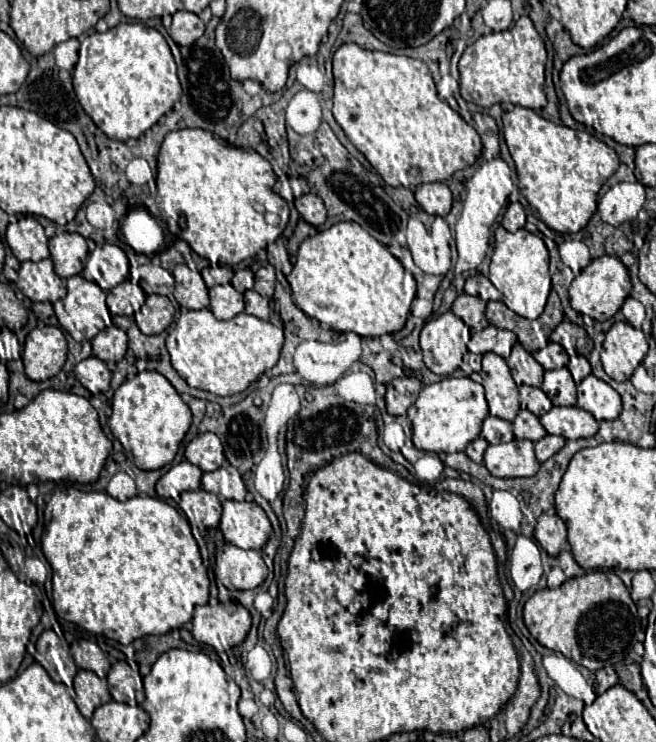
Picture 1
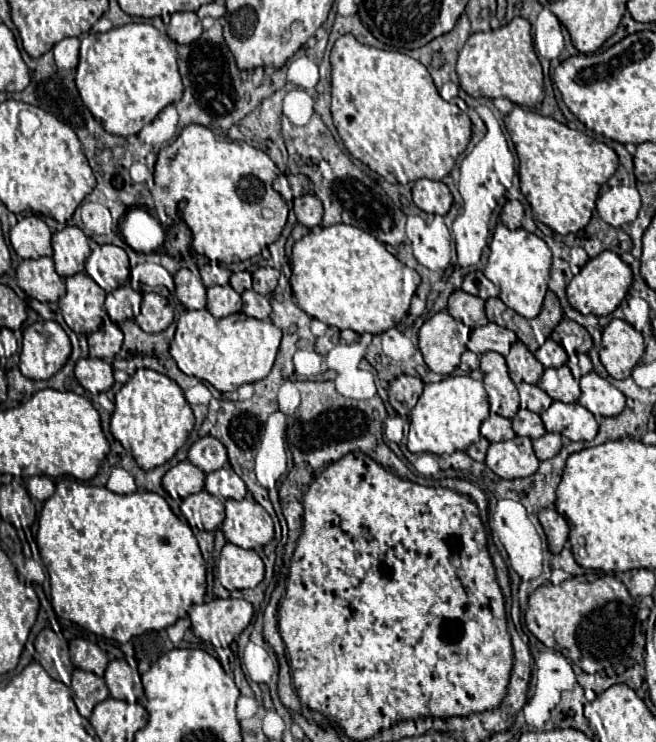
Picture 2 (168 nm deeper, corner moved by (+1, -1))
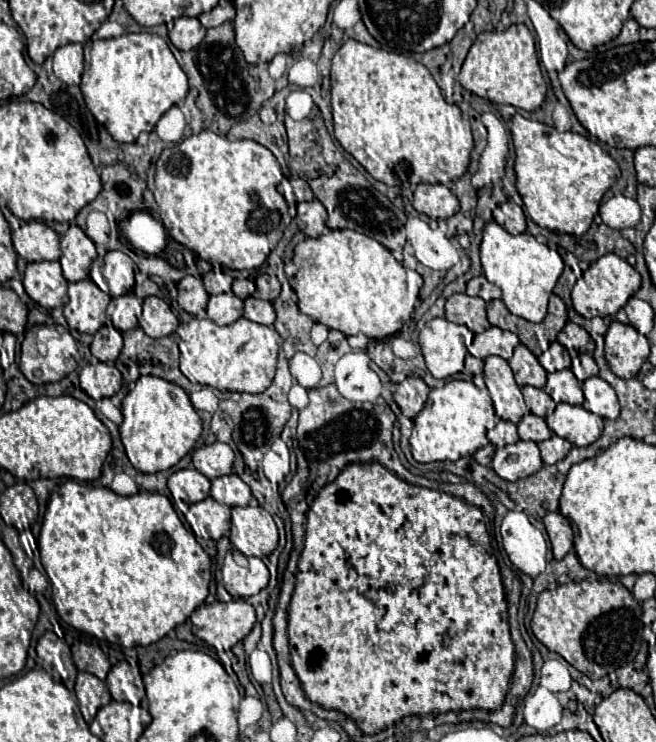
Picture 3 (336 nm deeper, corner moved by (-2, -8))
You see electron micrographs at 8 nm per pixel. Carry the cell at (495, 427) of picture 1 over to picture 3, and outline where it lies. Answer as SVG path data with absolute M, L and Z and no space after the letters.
M503 419L487 433L487 437L495 447L505 447L509 443L517 443L519 441L517 427L511 421L503 421Z

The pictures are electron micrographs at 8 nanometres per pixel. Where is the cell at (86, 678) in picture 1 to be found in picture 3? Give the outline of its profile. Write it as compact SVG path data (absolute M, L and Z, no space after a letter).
M83 671L77 675L75 695L79 699L79 709L81 709L83 719L87 723L93 721L99 707L103 707L103 705L107 705L111 701L111 693L105 687L105 683L101 679L97 679L95 675L83 673Z

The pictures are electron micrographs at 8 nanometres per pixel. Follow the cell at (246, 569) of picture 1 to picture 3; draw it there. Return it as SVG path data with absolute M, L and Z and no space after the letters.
M231 551L223 561L223 584L229 594L234 597L251 597L265 589L269 583L269 569L259 557L247 557L247 567L235 563Z

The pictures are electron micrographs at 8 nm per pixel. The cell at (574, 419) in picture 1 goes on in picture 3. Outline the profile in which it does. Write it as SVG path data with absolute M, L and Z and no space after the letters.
M559 403L555 411L545 417L545 421L555 435L565 437L575 447L587 447L603 433L603 419L589 413L581 405Z

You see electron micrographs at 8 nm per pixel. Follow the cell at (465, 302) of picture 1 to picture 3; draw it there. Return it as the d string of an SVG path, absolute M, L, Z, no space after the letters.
M453 293L445 303L445 317L453 323L467 325L473 333L483 333L491 327L487 321L487 303L481 297L469 297L465 293Z

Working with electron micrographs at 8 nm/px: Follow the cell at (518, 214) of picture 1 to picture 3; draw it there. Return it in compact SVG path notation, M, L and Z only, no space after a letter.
M507 203L507 205L499 205L497 211L493 211L493 219L505 229L509 231L511 235L519 235L527 229L525 225L525 215L523 215L523 209L515 203Z

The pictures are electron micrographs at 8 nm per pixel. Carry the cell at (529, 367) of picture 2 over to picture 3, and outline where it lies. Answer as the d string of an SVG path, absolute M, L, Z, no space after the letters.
M517 345L509 363L511 363L513 375L515 375L515 381L519 387L525 387L525 385L543 387L545 385L547 371L539 365L537 357L525 345Z

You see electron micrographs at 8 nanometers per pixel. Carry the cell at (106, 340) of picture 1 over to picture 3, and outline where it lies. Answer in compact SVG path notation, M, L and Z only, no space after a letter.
M105 323L95 335L93 335L93 341L91 341L91 353L99 359L99 361L105 361L105 363L113 363L119 353L121 353L121 347L123 347L123 339L121 339L121 333Z

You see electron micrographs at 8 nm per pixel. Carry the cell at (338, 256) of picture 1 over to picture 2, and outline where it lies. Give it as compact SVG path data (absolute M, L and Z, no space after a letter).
M334 224L330 228L308 232L294 244L290 286L298 306L308 316L340 330L350 328L356 334L382 334L394 328L406 316L420 282L418 273L392 256L382 242L378 242L372 234L348 224Z

